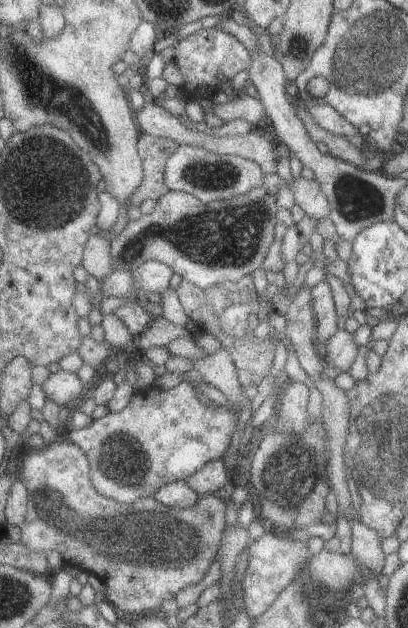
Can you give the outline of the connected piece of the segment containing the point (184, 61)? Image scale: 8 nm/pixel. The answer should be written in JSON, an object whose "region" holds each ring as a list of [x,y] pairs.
{"region":[[[202,28],[185,38],[181,38],[173,46],[173,59],[177,72],[181,74],[180,94],[183,101],[197,101],[210,98],[221,90],[222,81],[229,81],[250,65],[250,52],[229,33],[221,29]]]}

